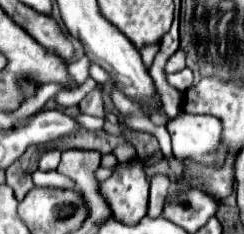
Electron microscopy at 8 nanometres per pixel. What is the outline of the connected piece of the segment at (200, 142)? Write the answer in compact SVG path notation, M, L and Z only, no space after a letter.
M181 112L167 122L175 158L203 166L225 164L227 148L221 140L221 122L215 116L195 116Z

